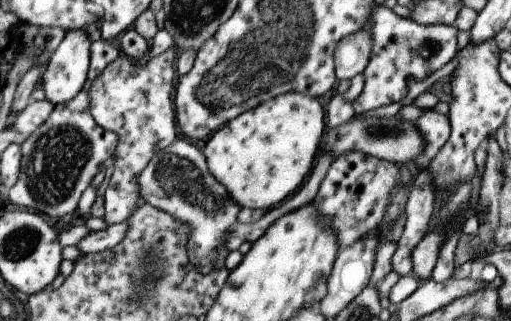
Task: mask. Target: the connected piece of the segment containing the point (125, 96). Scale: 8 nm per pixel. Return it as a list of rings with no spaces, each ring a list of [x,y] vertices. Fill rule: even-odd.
[[[171,44],[159,55],[145,59],[144,62],[131,61],[121,54],[115,61],[107,64],[90,83],[88,110],[91,117],[103,130],[116,133],[118,137],[113,154],[113,173],[102,195],[102,219],[109,226],[123,223],[140,203],[136,175],[144,169],[156,151],[173,143],[178,136],[172,105],[177,54],[175,44]]]

